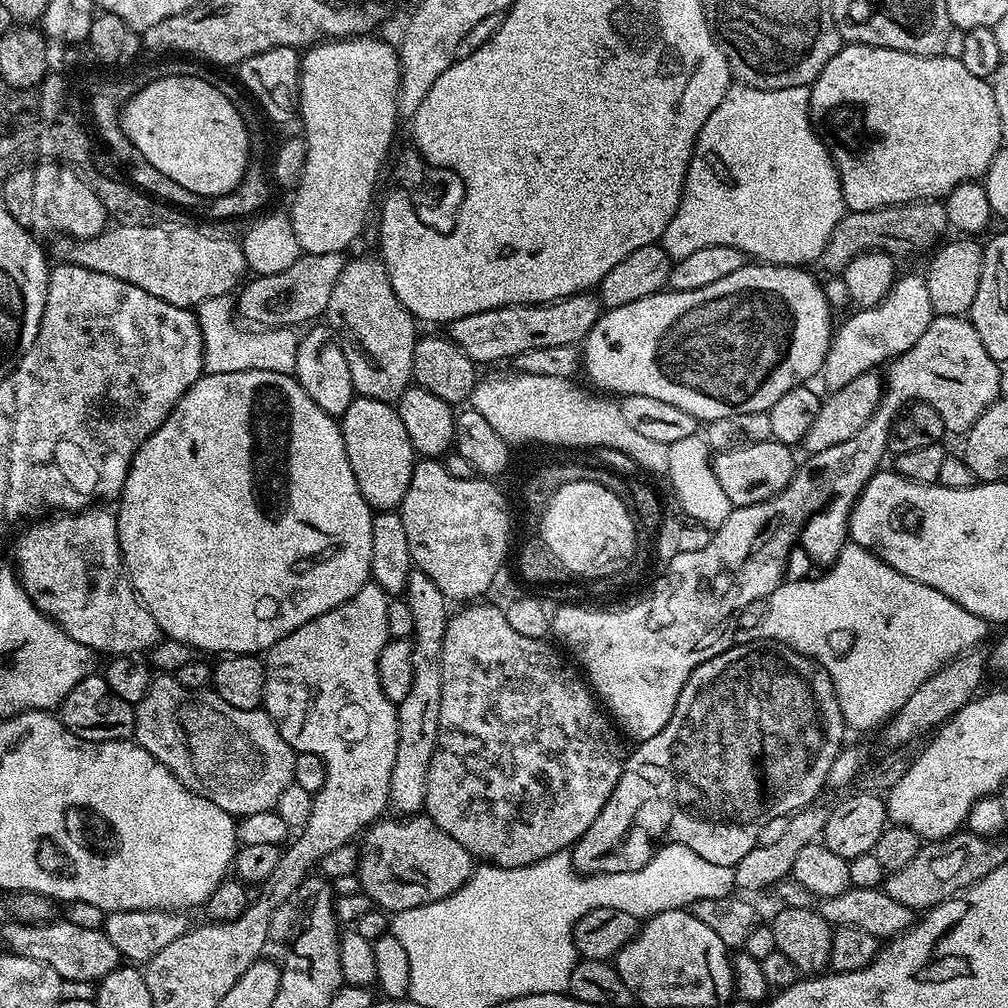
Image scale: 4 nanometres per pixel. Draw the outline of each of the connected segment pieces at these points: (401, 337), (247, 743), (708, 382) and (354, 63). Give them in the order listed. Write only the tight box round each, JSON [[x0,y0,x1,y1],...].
[[326,256,418,402],[134,674,298,818],[582,262,834,422],[290,35,400,254]]

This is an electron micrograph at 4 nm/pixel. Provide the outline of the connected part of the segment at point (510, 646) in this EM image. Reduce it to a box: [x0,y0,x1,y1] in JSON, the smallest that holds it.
[426,602,626,868]

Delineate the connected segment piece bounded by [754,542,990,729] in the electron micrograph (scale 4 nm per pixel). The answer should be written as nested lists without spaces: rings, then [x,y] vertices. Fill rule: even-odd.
[[[851,542],[845,544],[835,564],[817,576],[820,576],[817,580],[812,580],[813,578],[788,580],[780,587],[775,588],[766,601],[768,606],[766,614],[754,632],[759,639],[777,640],[780,644],[798,650],[804,656],[812,657],[823,666],[826,674],[830,674],[830,678],[834,682],[834,690],[840,699],[844,722],[849,729],[876,727],[879,729],[881,725],[892,719],[892,715],[907,702],[910,694],[914,694],[914,690],[918,690],[918,686],[922,686],[922,682],[926,682],[926,678],[930,678],[944,664],[950,663],[955,656],[963,656],[965,652],[983,645],[980,643],[987,638],[988,631],[990,631],[987,620],[970,614],[970,610],[962,610],[962,606],[958,606],[958,602],[954,602],[950,598],[946,598],[946,594],[942,594],[930,586],[922,586],[922,582],[914,582],[910,578],[906,578],[906,574],[898,574],[898,570],[891,568],[884,560],[879,560],[874,553],[867,552],[862,546]]]

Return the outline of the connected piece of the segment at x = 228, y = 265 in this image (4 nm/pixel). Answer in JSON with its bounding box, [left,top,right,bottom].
[51,222,248,309]

